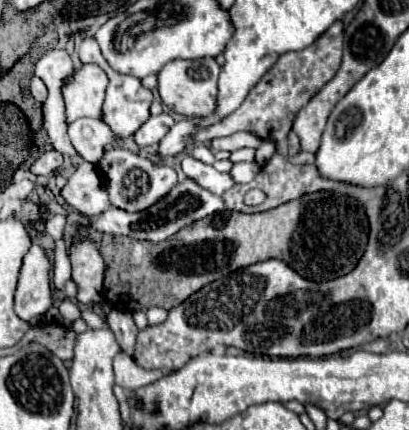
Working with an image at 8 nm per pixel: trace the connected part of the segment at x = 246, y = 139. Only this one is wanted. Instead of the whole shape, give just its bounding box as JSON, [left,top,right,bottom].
[214,133,262,153]

